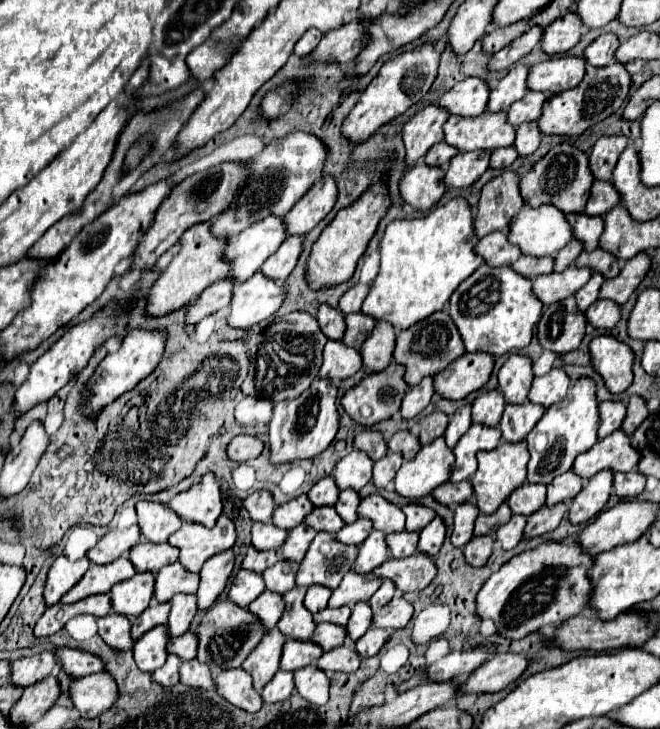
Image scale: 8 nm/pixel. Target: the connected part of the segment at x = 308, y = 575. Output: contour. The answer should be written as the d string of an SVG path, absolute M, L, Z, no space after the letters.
M318 532L300 562L296 572L296 586L328 586L334 590L346 572L352 570L358 554L358 546L346 546L336 542L334 534Z

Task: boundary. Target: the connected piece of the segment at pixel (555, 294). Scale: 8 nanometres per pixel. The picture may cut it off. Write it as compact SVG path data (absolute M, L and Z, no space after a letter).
M572 264L560 274L552 272L548 276L538 276L532 284L532 290L544 306L550 306L554 302L560 302L562 298L574 296L590 280L590 276L590 268L578 268Z

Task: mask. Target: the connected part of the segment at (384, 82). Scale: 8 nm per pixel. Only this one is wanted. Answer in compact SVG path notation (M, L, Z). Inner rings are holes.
M422 44L410 52L402 52L394 56L392 60L388 60L380 68L378 76L368 84L358 104L350 110L350 114L346 116L346 122L342 122L342 136L350 144L362 144L370 136L374 136L384 124L404 114L412 104L420 102L436 78L438 60L440 60L440 54L434 50L432 44Z

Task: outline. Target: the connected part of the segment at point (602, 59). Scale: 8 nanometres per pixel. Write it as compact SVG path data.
M602 34L598 40L594 40L586 50L584 50L584 60L590 66L602 68L614 62L614 52L618 48L618 38L614 34Z

